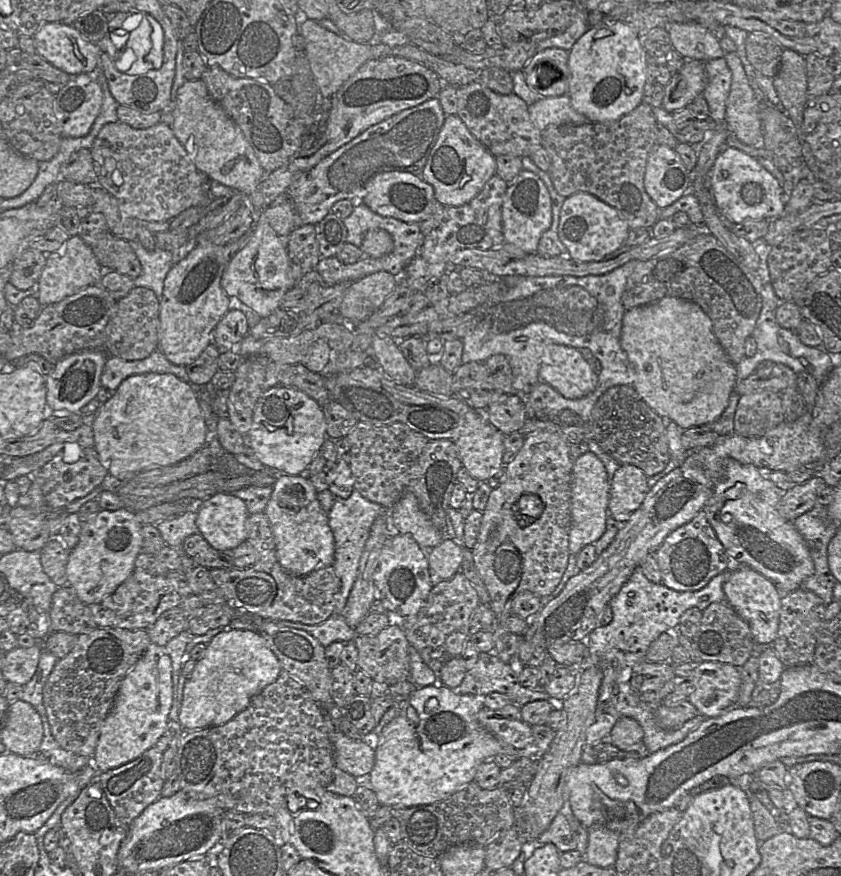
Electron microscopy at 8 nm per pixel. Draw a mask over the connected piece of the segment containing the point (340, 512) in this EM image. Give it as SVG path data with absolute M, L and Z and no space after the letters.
M355 489L348 498L344 499L336 496L333 506L327 512L327 515L328 523L335 540L335 558L332 567L341 581L341 589L335 595L334 613L343 614L343 609L356 579L360 558L373 522L376 518L385 516L387 526L390 525L390 531L395 529L395 527L391 524L390 511L388 508L366 499Z

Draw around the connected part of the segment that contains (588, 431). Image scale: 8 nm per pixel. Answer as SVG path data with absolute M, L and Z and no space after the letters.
M633 385L609 388L595 404L591 418L583 426L562 426L558 420L526 418L520 432L528 436L536 431L555 432L568 444L595 441L620 464L630 464L641 469L647 477L661 472L671 459L666 433L666 419L652 410L638 395Z

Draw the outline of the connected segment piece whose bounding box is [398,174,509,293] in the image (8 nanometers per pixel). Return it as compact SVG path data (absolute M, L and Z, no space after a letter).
M495 174L470 202L462 206L445 206L441 223L425 236L417 255L398 277L399 282L406 283L414 292L424 293L428 286L448 272L450 258L456 251L497 249L506 243L502 228L502 204L508 185Z

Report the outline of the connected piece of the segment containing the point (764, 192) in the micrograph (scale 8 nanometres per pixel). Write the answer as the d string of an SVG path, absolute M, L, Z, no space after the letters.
M727 147L719 153L711 169L711 184L713 201L718 211L734 223L741 223L748 219L775 219L784 213L785 204L782 201L784 190L777 179L756 158L737 148Z

